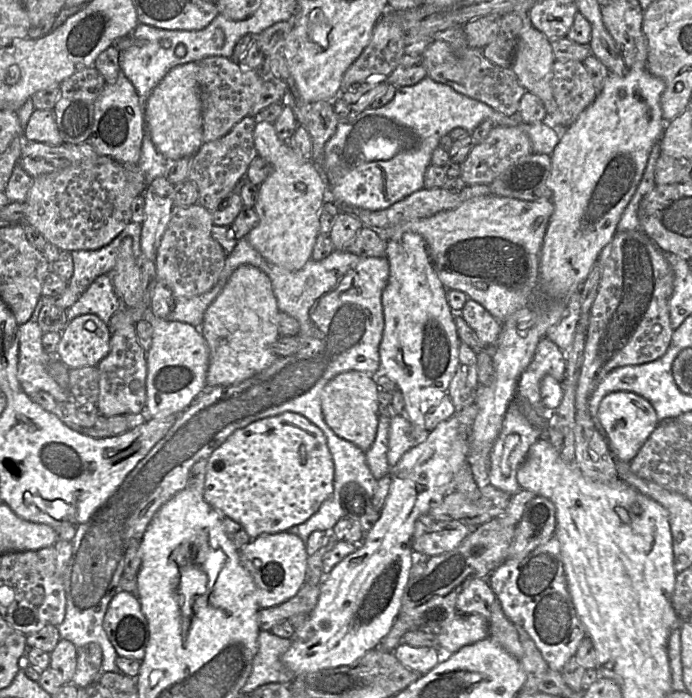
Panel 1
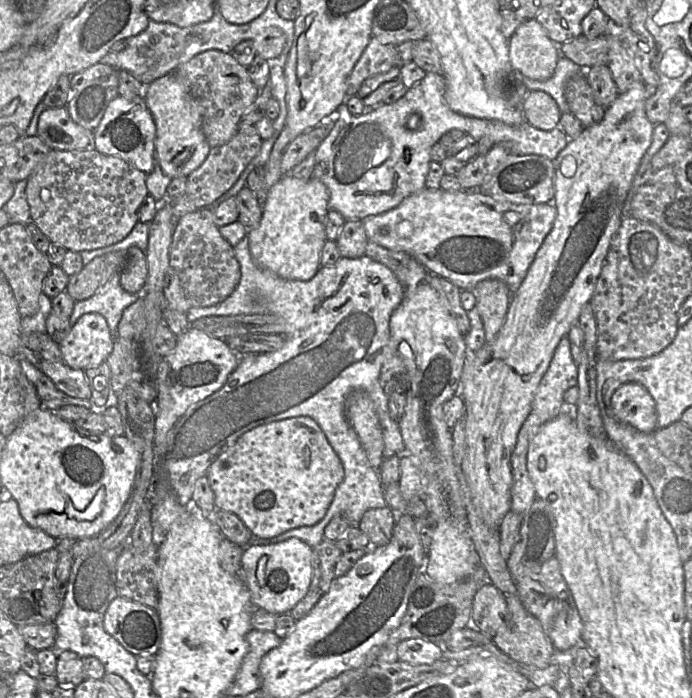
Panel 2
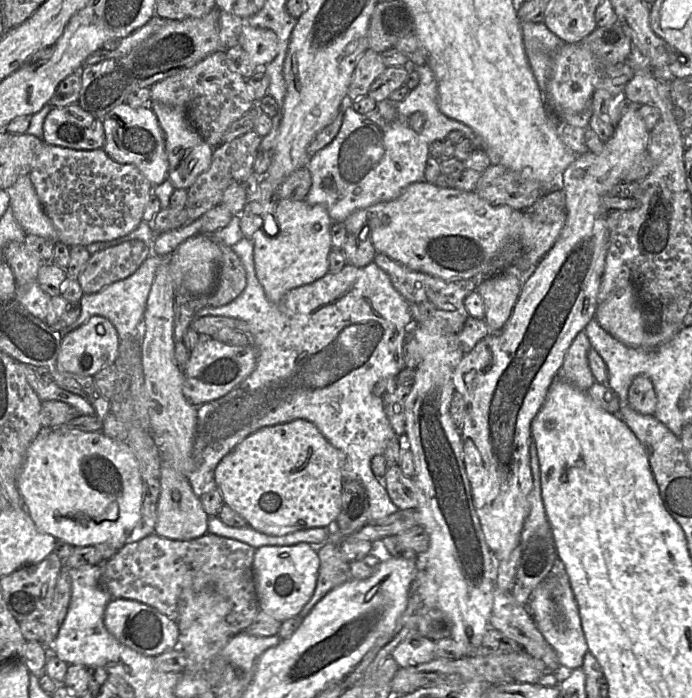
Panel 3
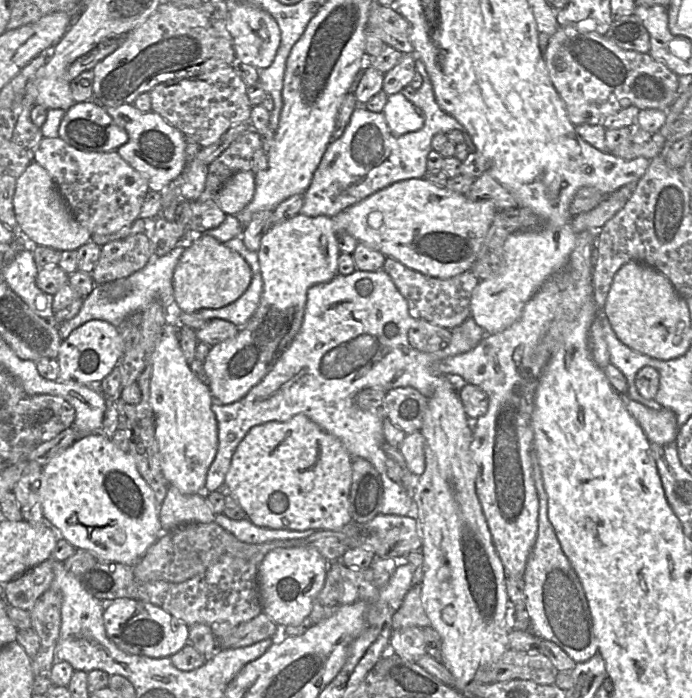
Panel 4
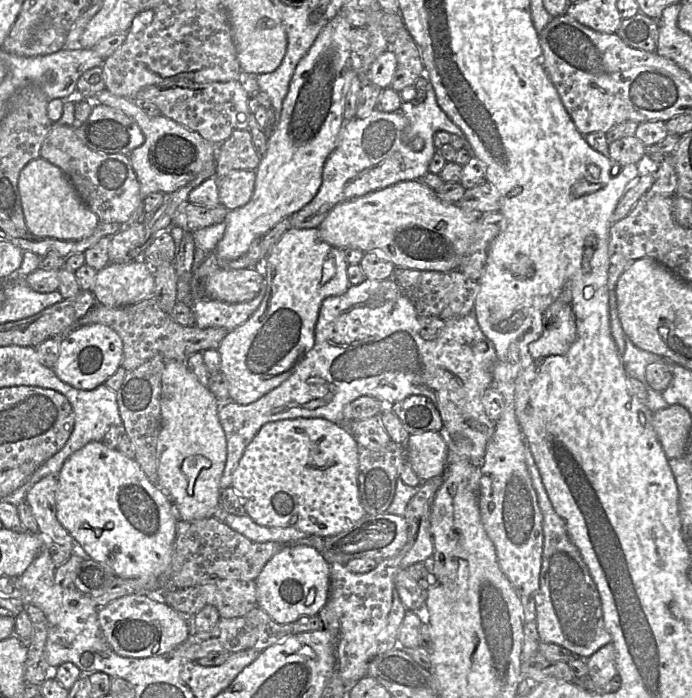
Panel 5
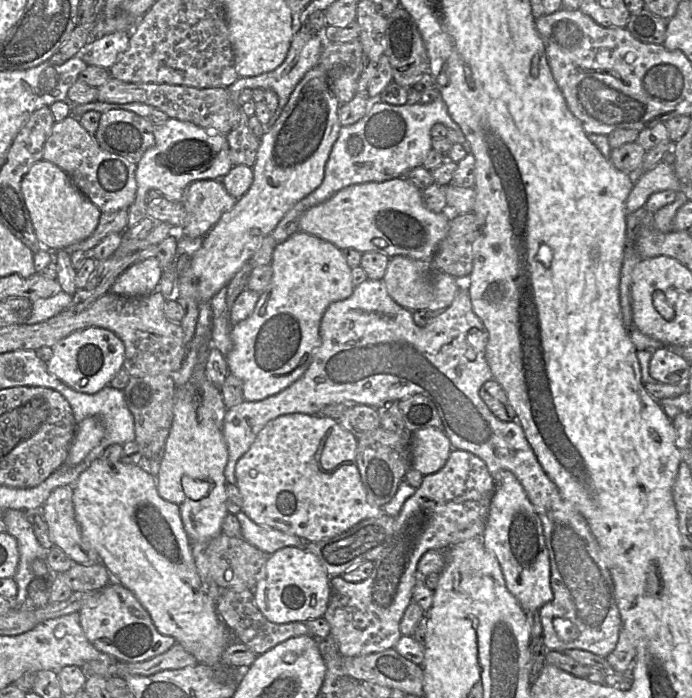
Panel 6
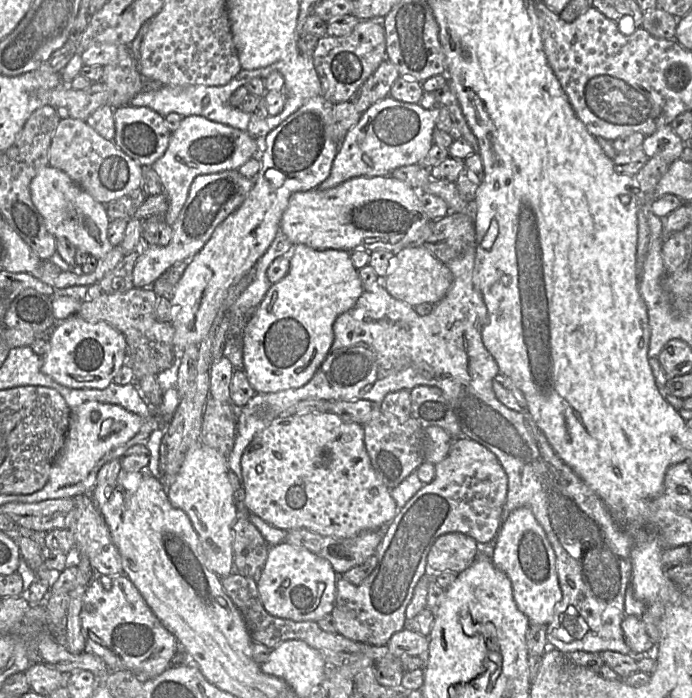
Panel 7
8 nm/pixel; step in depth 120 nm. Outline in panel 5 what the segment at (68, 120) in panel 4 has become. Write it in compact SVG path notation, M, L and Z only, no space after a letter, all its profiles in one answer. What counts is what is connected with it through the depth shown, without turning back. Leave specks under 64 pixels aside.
M106 105L93 106L88 119L77 124L76 135L91 150L104 154L129 155L145 137L138 124L121 110Z

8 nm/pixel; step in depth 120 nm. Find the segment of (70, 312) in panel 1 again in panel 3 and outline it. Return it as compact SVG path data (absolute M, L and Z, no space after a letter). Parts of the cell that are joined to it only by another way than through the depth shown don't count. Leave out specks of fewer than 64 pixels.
M156 253L151 254L131 276L114 282L97 293L84 294L79 302L81 309L79 317L70 326L61 330L61 335L65 336L79 328L92 316L102 316L107 318L116 328L120 340L130 336L131 332L137 326L139 330L144 319L147 299L155 278L156 270L162 260L162 256Z

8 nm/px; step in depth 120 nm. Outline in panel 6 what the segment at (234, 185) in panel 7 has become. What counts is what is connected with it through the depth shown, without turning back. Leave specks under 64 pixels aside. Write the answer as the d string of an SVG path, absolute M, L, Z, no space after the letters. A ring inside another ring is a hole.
M221 180L192 182L184 201L187 217L183 235L190 238L204 237L237 201L226 191ZM157 257L138 261L124 270L111 286L111 292L135 297L155 291L163 270Z

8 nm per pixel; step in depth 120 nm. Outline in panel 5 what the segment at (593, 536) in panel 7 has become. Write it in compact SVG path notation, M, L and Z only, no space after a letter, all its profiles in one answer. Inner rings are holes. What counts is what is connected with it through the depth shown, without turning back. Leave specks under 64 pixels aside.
M366 278L358 285L350 285L348 290L340 296L330 296L323 300L318 320L315 326L315 343L313 348L299 361L293 374L282 382L278 387L263 395L257 401L247 405L241 405L233 401L219 403L218 417L220 424L224 430L227 442L227 459L223 474L220 480L221 490L232 485L233 472L241 459L244 450L258 433L260 428L268 423L277 420L295 419L295 418L323 418L339 425L348 427L343 410L346 404L352 402L361 396L371 396L384 404L391 405L397 401L401 401L411 395L423 395L429 398L435 405L441 416L443 427L448 435L458 438L464 438L470 443L470 461L473 465L480 467L483 463L486 447L495 431L495 422L490 420L485 414L481 403L483 392L491 386L492 369L495 362L498 360L493 343L483 334L473 312L456 319L450 319L445 322L443 329L437 338L433 340L424 340L419 334L418 315L413 303L401 291L393 278L383 280L371 280ZM528 445L525 461L543 519L540 584L534 594L537 630L542 642L558 644L577 656L589 658L611 643L611 635L604 625L600 595L578 548L568 536L564 520L553 508Z

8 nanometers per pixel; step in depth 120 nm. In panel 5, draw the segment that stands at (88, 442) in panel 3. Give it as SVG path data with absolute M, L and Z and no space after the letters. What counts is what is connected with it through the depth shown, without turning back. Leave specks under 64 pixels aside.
M101 441L87 443L78 451L74 452L63 464L57 475L58 486L56 491L56 515L61 525L74 538L79 550L99 563L109 567L116 576L124 578L159 578L164 574L170 564L172 548L176 535L176 524L179 520L175 512L172 499L161 490L157 484L152 483L135 459L131 459L122 454L118 449L110 449Z

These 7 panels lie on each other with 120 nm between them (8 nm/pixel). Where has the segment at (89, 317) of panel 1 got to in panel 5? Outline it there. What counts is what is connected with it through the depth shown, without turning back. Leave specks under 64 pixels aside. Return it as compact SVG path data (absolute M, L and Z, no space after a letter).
M86 324L60 339L60 354L53 371L61 381L74 388L93 390L117 371L122 360L123 342L119 334L104 324Z

